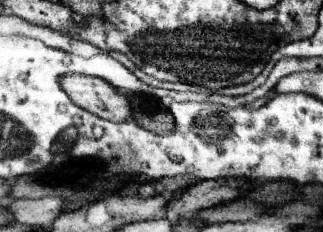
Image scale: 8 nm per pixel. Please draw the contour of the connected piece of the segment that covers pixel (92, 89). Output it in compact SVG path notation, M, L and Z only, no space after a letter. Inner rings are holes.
M64 74L60 78L60 86L70 96L72 102L96 114L98 118L124 122L130 116L130 102L126 100L126 96L118 94L102 78L82 76L82 74Z

